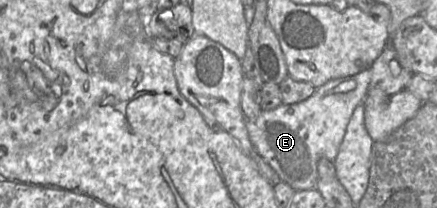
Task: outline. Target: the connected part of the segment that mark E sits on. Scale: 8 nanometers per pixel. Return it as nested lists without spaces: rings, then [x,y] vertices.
[[[369,68],[353,76],[330,80],[315,88],[314,93],[302,102],[281,104],[272,110],[262,110],[255,119],[246,121],[249,139],[254,149],[277,173],[281,182],[287,183],[295,191],[316,187],[318,161],[321,158],[331,162],[335,160],[353,111],[364,101],[369,91],[371,76],[372,72]]]

